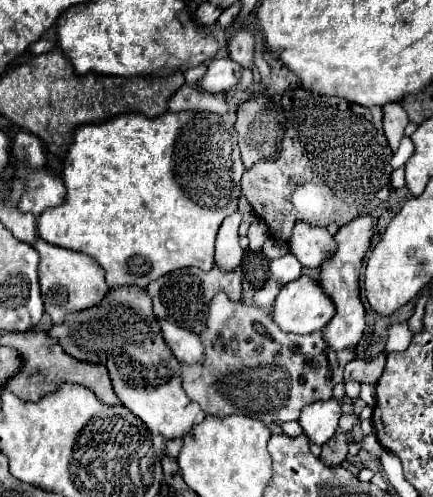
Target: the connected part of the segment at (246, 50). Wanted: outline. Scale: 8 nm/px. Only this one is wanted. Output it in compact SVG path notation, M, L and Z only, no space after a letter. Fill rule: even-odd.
M238 27L228 43L230 49L230 57L238 63L242 63L242 67L246 69L254 69L252 65L252 57L254 57L254 37L248 29Z

